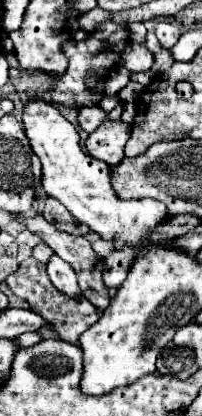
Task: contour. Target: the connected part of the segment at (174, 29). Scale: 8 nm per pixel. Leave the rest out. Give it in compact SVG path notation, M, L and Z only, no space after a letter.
M160 22L156 28L156 38L160 40L160 46L164 50L170 50L178 42L178 36L180 36L180 30L176 22Z

